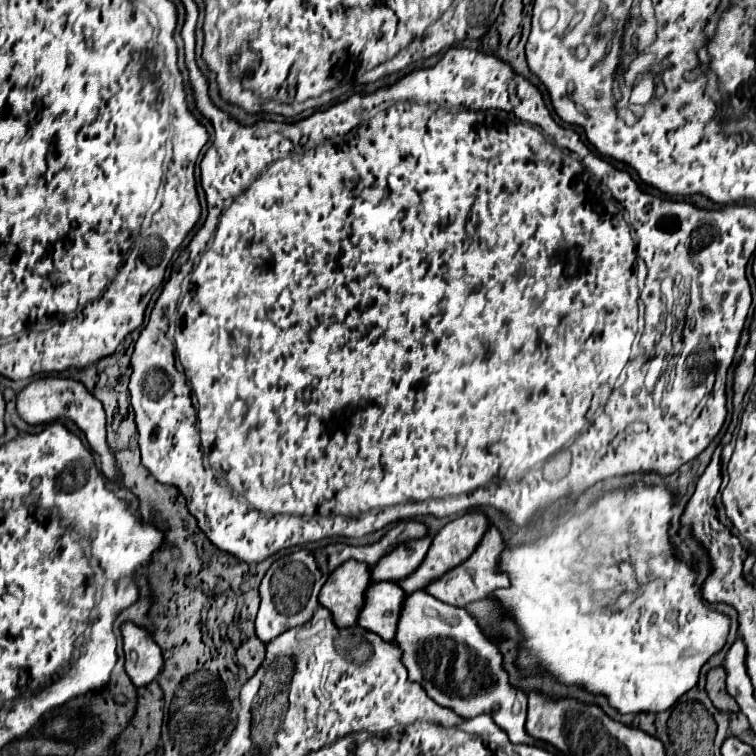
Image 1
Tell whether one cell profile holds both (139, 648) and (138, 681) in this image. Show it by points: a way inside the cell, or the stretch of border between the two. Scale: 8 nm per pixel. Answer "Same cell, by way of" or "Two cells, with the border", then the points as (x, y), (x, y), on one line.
Same cell, by way of (141, 661)

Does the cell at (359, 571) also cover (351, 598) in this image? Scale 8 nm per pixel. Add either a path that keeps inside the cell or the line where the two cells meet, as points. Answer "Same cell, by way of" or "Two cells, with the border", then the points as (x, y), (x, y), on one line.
Same cell, by way of (353, 589)

